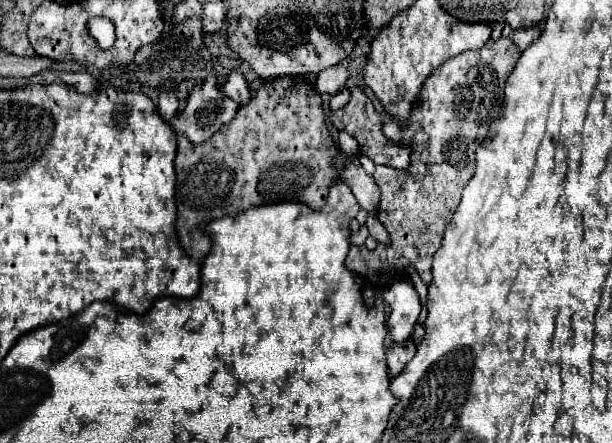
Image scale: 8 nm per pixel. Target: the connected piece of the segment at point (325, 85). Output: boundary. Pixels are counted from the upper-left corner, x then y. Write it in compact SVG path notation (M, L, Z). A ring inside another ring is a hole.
M343 65L330 66L330 68L326 68L317 74L316 90L320 95L324 93L335 95L342 90L347 79L348 72Z

